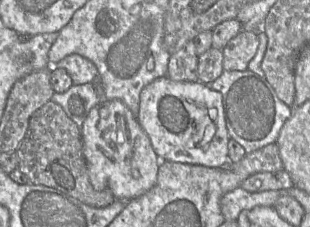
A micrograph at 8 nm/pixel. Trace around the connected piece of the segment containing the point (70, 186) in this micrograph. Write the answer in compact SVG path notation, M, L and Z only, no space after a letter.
M51 100L30 117L28 129L16 153L18 169L29 178L31 184L54 188L95 208L107 207L115 201L111 192L93 188L83 156L80 129L63 108Z

